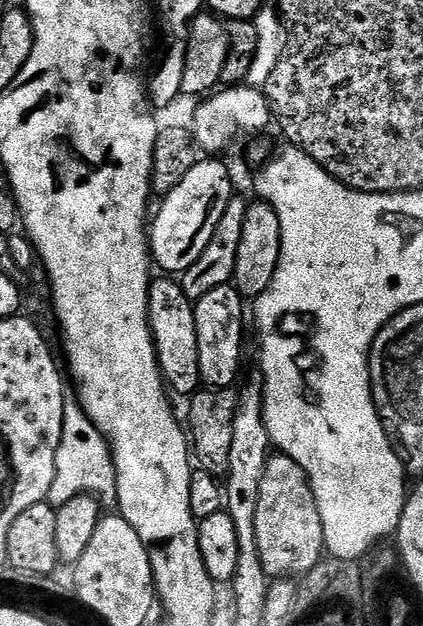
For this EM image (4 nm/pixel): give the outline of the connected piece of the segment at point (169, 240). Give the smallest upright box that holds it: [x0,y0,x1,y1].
[150,158,234,273]

